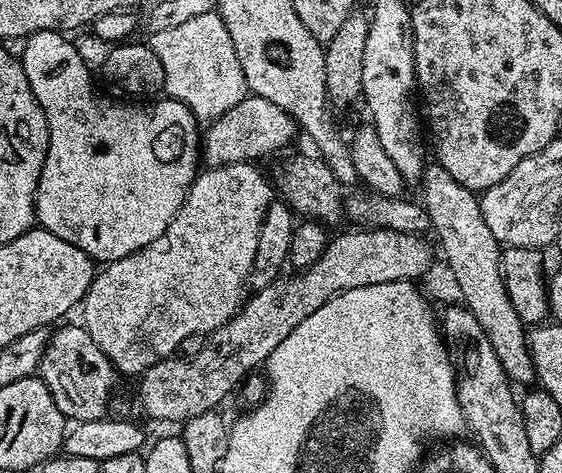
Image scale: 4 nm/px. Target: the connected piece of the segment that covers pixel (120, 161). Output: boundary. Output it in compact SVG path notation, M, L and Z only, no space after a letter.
M42 30L41 32L35 32L34 35L23 41L24 56L22 55L22 63L26 74L26 82L30 82L30 90L34 90L34 98L38 98L38 106L42 106L48 123L48 153L36 191L36 218L39 227L45 228L50 234L58 234L58 238L78 246L78 250L82 250L87 256L91 256L93 261L111 262L118 258L126 258L146 246L150 246L150 242L157 240L166 230L166 226L170 226L174 214L178 214L190 186L198 175L196 163L199 165L202 160L202 128L199 128L201 125L198 123L195 114L178 100L160 98L155 102L145 103L148 105L143 108L140 105L143 103L140 102L115 104L114 101L99 96L96 93L95 86L92 85L92 76L88 73L87 62L80 57L79 50L68 39L69 37L65 33Z

